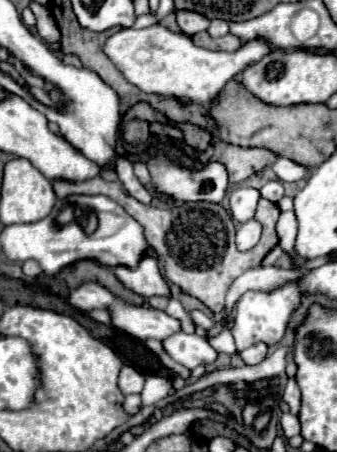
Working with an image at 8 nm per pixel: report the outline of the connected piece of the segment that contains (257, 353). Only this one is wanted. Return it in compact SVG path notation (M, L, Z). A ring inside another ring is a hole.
M257 342L255 346L249 346L247 350L243 350L243 352L241 352L241 358L243 358L245 364L259 364L259 362L265 358L267 350L269 350L267 344Z

